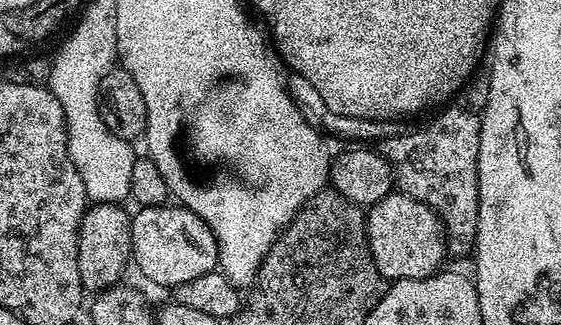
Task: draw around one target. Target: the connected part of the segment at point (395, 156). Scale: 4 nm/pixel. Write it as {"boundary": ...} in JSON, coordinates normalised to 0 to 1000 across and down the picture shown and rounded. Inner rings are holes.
{"boundary":[[[799,326],[799,342],[784,338],[777,366],[763,372],[756,391],[742,403],[706,409],[693,428],[681,431],[679,471],[695,495],[704,529],[704,557],[717,597],[736,606],[745,625],[763,625],[790,686],[793,714],[793,772],[799,788],[841,782],[850,717],[850,668],[854,665],[854,523],[850,520],[850,471],[854,468],[856,357],[831,326]]]}

